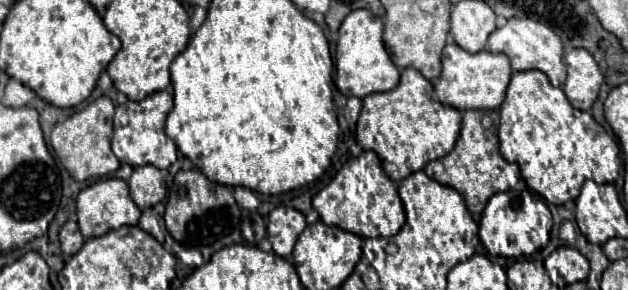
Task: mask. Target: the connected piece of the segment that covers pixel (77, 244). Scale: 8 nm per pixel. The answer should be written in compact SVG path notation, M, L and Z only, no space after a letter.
M66 221L60 229L60 245L64 255L74 255L82 249L84 245L84 237L78 231L78 223L76 221Z

